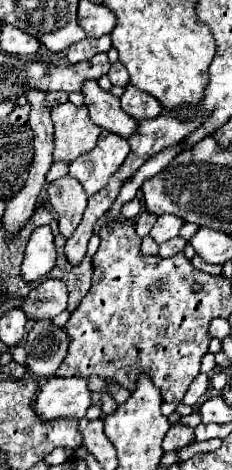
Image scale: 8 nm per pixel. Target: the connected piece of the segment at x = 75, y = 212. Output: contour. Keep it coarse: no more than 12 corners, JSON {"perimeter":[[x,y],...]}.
{"perimeter":[[66,175],[48,187],[58,229],[68,239],[82,221],[88,197]]}

